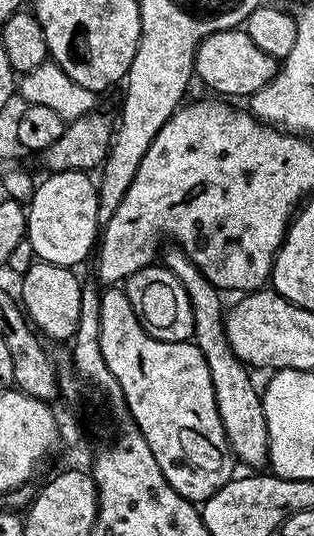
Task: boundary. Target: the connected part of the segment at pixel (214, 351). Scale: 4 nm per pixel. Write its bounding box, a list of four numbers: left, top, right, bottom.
[163,245,269,468]

